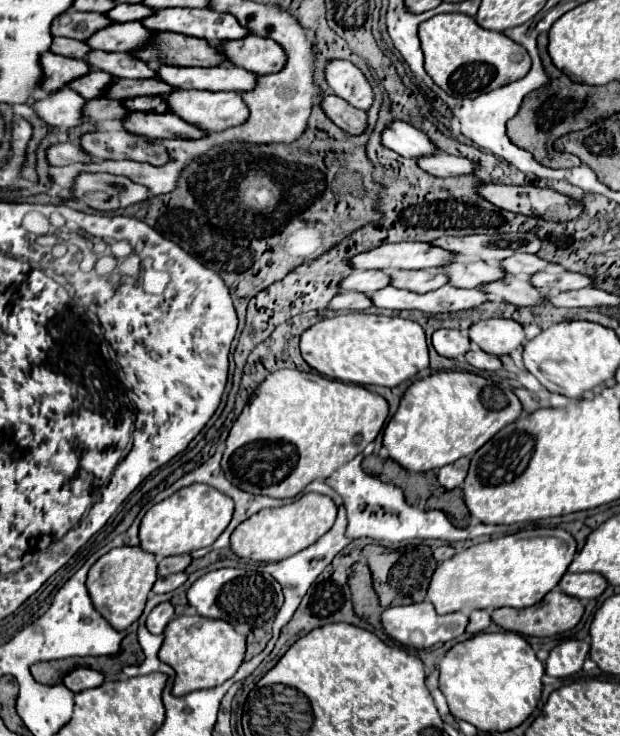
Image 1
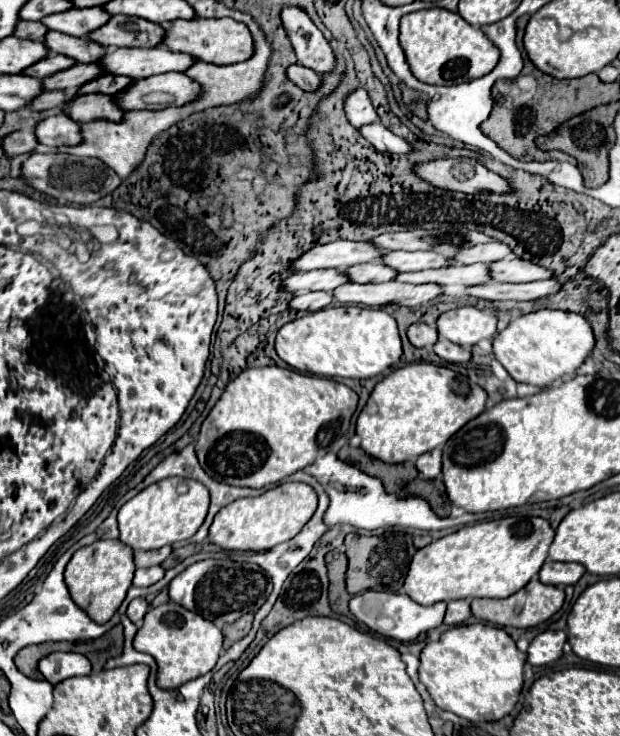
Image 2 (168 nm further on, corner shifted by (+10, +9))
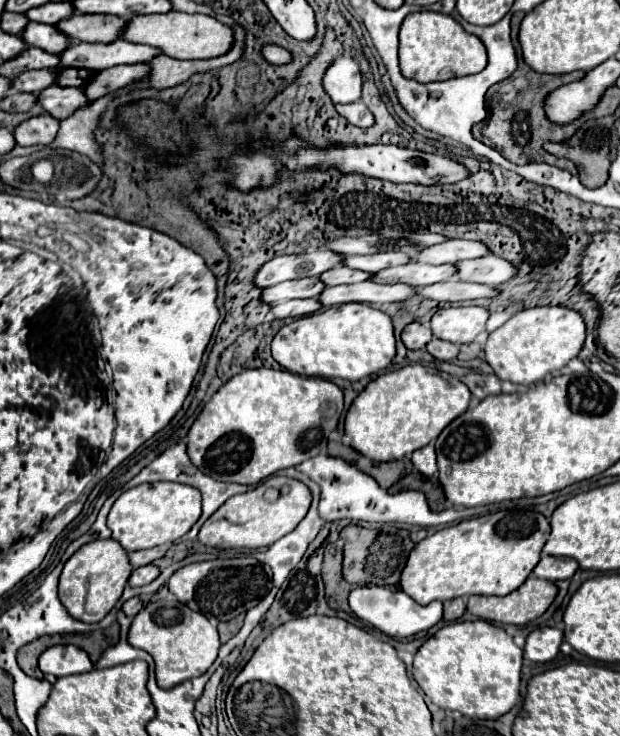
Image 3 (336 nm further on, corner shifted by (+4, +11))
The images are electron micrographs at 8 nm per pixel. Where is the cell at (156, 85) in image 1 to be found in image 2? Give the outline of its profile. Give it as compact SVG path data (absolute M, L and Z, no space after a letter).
M76 63L66 71L60 71L58 75L52 75L48 79L44 79L44 91L52 91L52 89L78 89L80 85L84 85L86 81L92 81L96 77L100 77L102 71L98 65L84 65L84 63Z

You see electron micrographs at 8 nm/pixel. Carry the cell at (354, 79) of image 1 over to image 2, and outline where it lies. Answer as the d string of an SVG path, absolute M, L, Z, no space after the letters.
M286 5L280 9L280 19L300 65L310 67L316 73L334 69L334 53L304 9Z

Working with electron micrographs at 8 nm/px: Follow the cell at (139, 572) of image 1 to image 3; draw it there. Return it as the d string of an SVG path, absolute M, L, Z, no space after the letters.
M106 539L86 543L64 565L58 589L60 599L66 603L66 609L74 619L80 619L84 623L98 623L118 603L130 575L132 565L128 561L128 553L122 549L122 545L118 545L118 541Z

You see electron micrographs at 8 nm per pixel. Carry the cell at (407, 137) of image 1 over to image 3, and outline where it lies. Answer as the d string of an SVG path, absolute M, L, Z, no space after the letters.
M348 55L336 59L324 75L324 89L334 103L348 105L348 103L360 101L362 75L360 75L358 63Z

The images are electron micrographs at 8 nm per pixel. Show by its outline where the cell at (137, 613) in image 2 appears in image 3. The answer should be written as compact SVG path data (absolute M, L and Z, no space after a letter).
M132 597L132 599L128 599L128 601L124 603L124 607L122 607L122 611L124 611L130 619L134 619L134 617L140 613L140 609L142 609L142 601L140 601L140 597Z

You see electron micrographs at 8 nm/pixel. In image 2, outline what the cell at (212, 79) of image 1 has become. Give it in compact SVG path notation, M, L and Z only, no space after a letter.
M112 47L106 49L104 59L100 59L100 69L112 75L126 75L130 79L144 79L156 73L166 71L186 71L196 59L184 53L170 51L166 47L150 47L150 49L128 49L128 47Z

